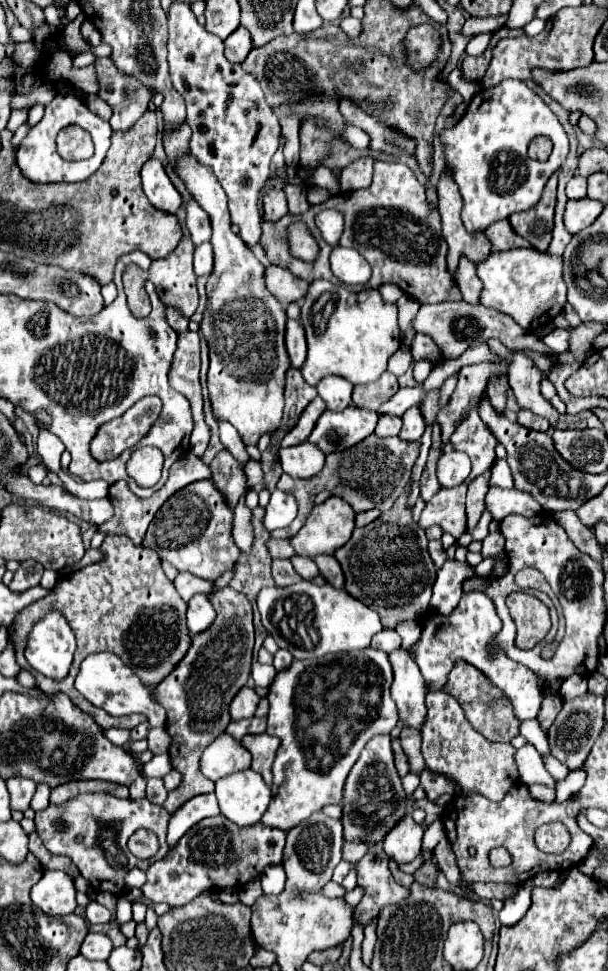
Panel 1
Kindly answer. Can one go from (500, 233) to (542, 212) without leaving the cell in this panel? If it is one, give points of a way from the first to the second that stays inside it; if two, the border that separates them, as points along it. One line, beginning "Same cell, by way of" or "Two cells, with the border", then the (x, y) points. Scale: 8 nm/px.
Two cells, with the border (508, 219), (514, 232), (519, 237), (526, 239), (527, 243), (531, 244), (531, 247)

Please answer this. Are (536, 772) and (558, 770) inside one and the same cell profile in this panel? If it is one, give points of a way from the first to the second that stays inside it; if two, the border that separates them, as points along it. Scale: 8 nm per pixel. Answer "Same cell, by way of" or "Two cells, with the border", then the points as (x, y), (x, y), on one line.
Two cells, with the border (542, 755), (546, 770), (557, 781)

